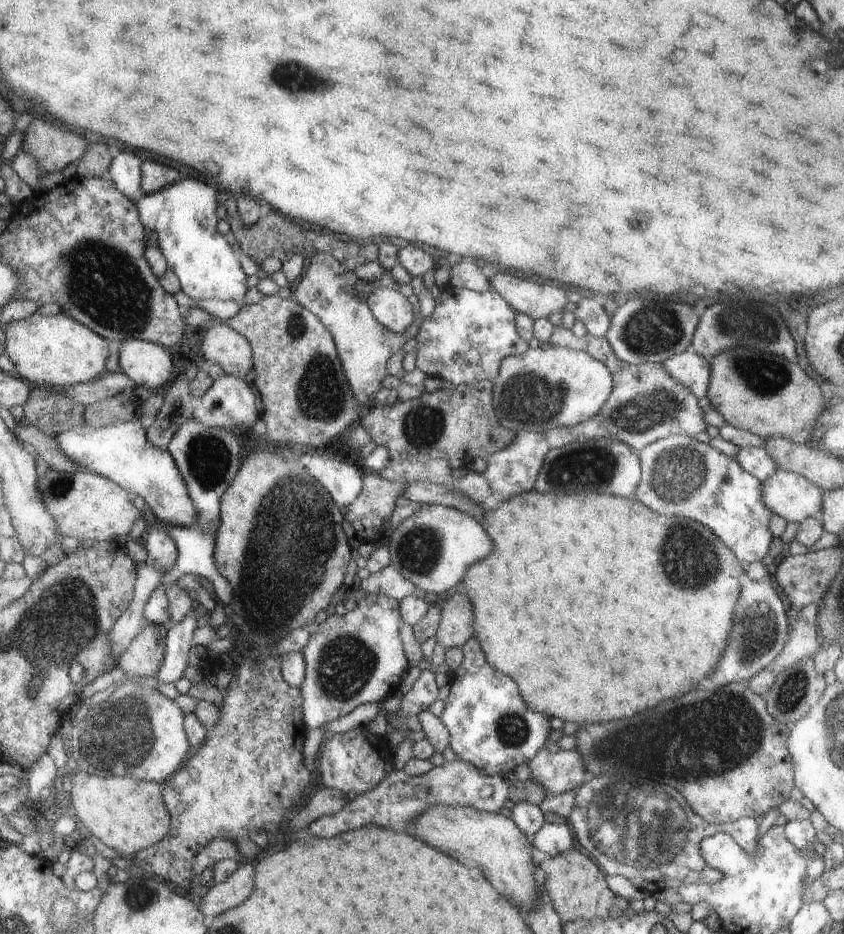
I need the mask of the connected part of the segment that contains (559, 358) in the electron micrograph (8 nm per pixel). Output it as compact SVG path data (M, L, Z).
M550 346L530 348L519 355L501 359L492 382L492 409L499 424L515 431L541 432L548 429L572 427L588 421L605 402L612 387L609 369L598 360L581 351Z

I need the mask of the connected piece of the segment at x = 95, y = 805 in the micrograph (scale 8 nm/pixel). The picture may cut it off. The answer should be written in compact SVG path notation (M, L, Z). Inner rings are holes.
M77 768L67 770L67 774L71 782L68 793L74 810L73 820L83 824L87 832L101 840L105 846L113 848L127 859L132 859L135 855L133 852L151 846L165 836L170 818L161 800L161 784L117 775L107 778L89 774L85 776L85 771Z

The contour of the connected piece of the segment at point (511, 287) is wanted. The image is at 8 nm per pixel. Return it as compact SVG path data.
M488 270L489 289L494 290L516 313L523 313L532 319L545 319L561 311L567 301L567 292L559 285L537 284L519 279L507 272Z

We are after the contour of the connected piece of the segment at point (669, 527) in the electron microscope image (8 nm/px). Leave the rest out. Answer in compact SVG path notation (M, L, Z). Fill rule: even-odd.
M527 492L519 498L513 496L499 508L485 512L481 518L481 526L491 536L495 552L471 566L471 570L463 578L461 592L471 602L472 632L475 632L487 664L515 680L527 708L537 710L545 716L555 716L563 722L577 724L627 718L637 712L649 710L663 700L671 700L693 690L695 684L715 668L731 630L733 606L739 594L741 578L745 575L745 567L737 562L733 553L706 526L685 518L663 518L643 504L635 502L633 498L619 498L595 492L561 496Z

